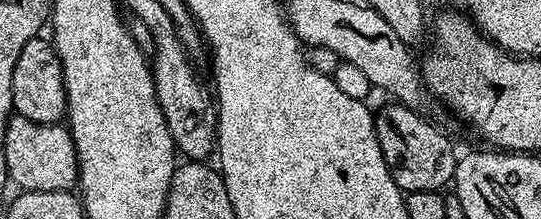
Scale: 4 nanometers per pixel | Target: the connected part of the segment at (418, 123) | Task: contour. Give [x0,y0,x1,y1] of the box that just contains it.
[375,102,459,193]

